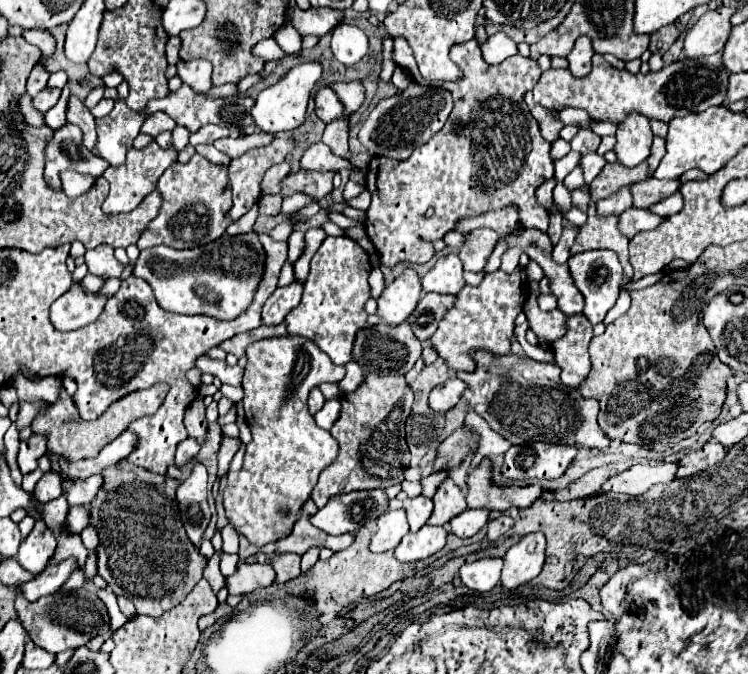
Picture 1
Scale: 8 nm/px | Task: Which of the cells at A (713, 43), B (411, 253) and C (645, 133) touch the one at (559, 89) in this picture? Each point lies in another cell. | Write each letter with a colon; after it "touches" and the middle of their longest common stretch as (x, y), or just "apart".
A: touches (702, 56)
B: touches (537, 82)
C: touches (635, 113)

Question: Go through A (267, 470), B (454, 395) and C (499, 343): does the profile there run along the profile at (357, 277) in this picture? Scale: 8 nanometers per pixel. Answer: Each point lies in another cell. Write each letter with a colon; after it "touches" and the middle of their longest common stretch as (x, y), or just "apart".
A: touches (318, 346)
B: apart
C: apart

